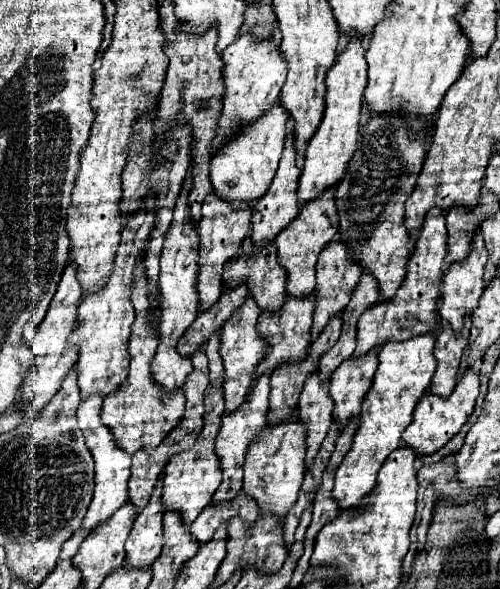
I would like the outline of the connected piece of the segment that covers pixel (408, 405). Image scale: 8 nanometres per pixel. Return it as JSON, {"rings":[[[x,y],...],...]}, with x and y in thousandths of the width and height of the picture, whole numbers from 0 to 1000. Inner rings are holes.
{"rings":[[[870,564],[826,570],[806,581],[774,577],[758,591],[758,621],[746,638],[746,652],[722,686],[718,703],[722,720],[710,733],[702,764],[694,767],[694,774],[686,778],[682,791],[670,801],[666,846],[678,852],[678,862],[714,859],[722,852],[722,842],[730,842],[750,829],[754,801],[766,781],[798,757],[806,730],[826,713],[830,686],[862,655],[862,642],[874,621],[866,587],[870,587]]]}

